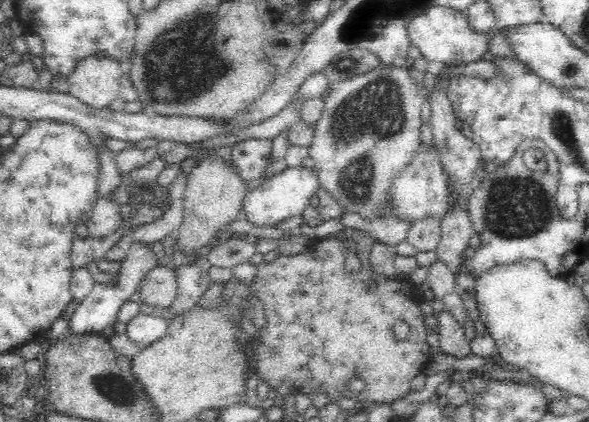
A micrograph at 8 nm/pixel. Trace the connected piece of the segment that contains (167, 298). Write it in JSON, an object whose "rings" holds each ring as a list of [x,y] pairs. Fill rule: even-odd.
{"rings":[[[158,264],[147,272],[140,282],[139,290],[141,302],[157,308],[169,308],[177,296],[176,274]]]}

